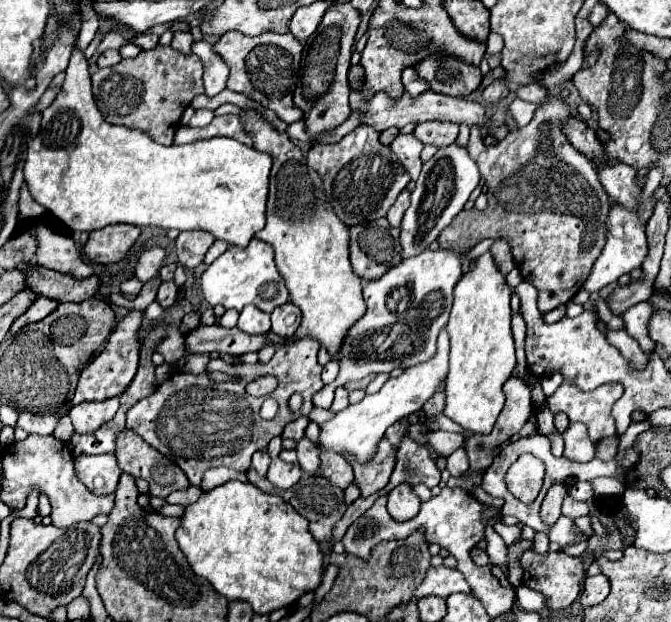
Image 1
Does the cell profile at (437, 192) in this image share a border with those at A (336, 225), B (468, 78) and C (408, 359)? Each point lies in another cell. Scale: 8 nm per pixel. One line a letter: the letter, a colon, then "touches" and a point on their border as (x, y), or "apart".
A: apart
B: apart
C: touches (415, 255)

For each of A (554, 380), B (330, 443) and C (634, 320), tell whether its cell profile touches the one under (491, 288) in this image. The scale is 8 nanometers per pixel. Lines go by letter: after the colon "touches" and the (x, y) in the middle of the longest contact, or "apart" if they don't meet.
A: apart
B: touches (448, 353)
C: apart

